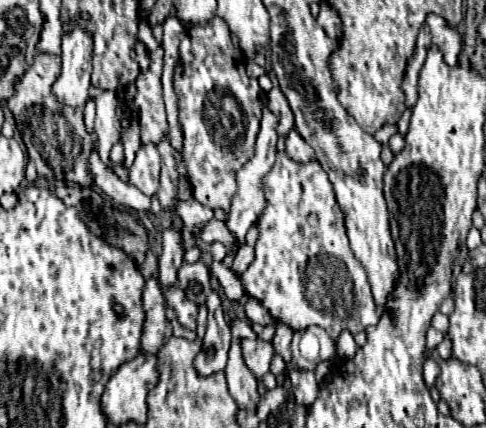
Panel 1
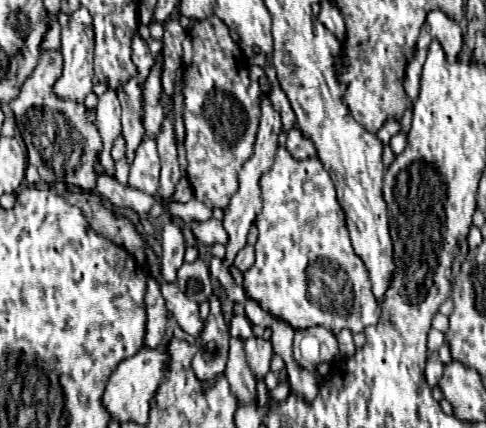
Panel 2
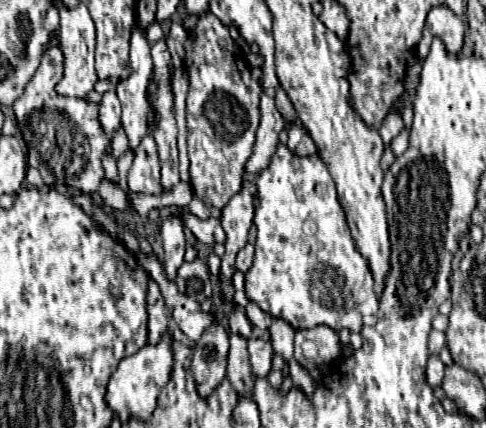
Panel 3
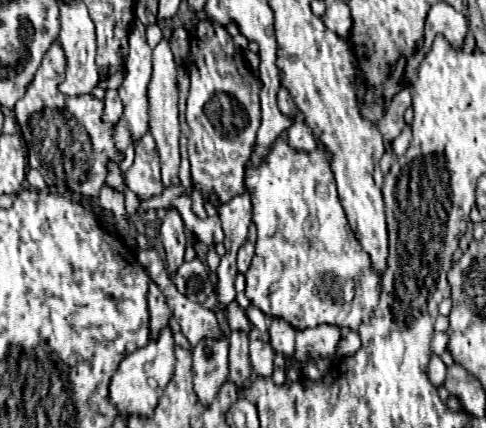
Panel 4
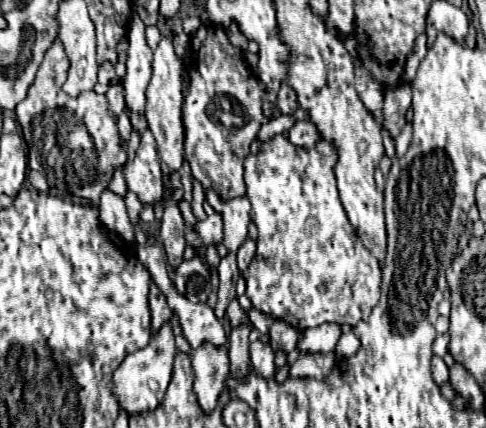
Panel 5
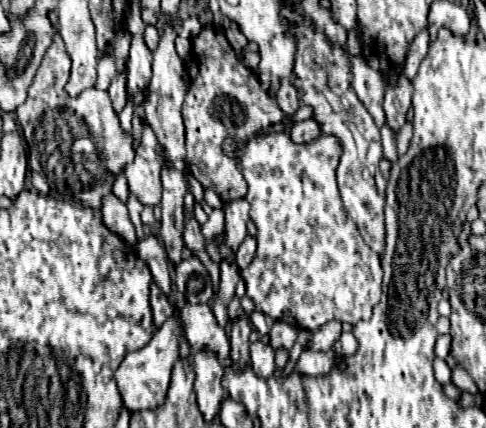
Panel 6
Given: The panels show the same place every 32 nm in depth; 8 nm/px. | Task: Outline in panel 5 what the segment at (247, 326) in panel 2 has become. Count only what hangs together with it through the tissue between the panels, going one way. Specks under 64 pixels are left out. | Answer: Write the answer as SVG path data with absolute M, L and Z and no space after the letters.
M236 298L228 304L228 308L226 308L226 316L228 316L232 328L236 328L236 326L240 326L240 324L248 324L248 316L246 316L246 312L240 308L240 304L238 304Z

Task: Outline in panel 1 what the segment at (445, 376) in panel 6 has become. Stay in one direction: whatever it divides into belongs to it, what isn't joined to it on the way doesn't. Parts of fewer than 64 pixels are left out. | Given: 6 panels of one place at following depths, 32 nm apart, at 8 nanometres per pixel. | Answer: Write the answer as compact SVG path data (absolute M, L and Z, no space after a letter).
M428 358L428 360L424 362L424 382L428 384L428 388L432 388L432 386L434 386L434 382L436 382L436 378L438 378L438 374L440 374L438 360L436 360L436 358Z

